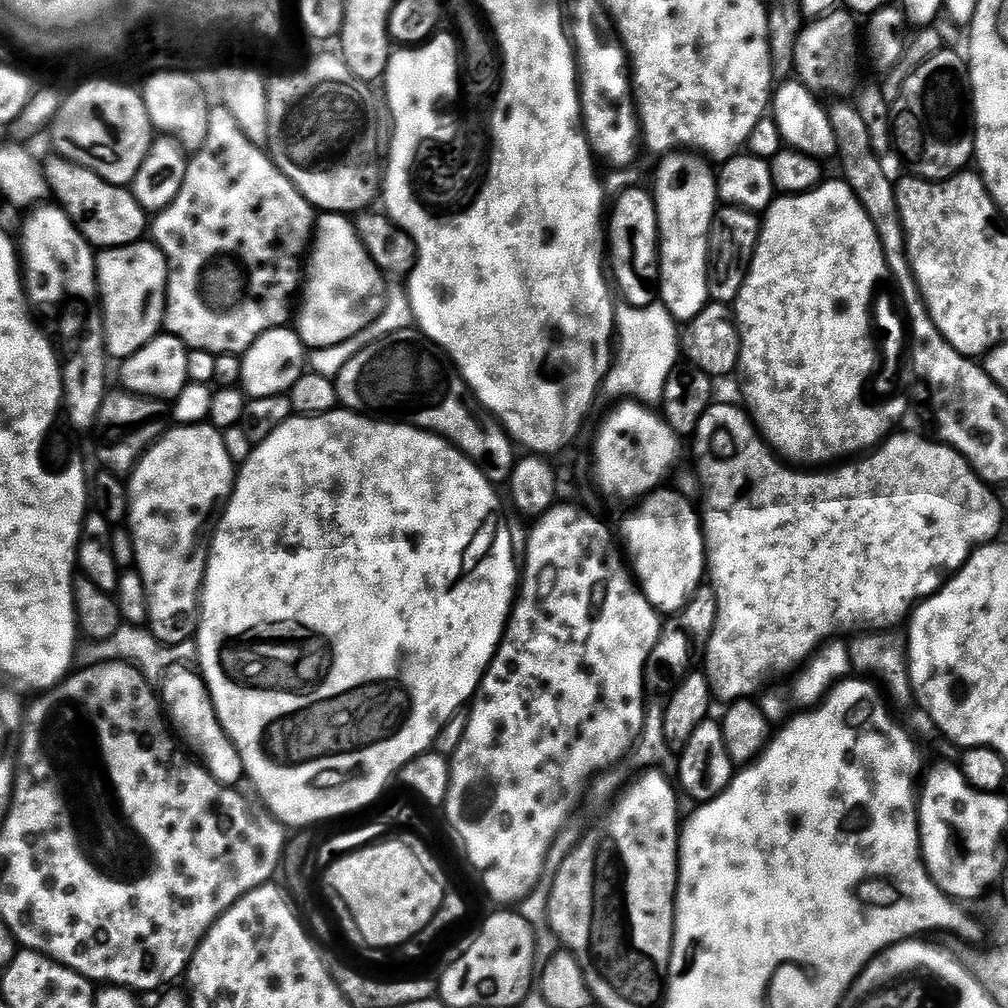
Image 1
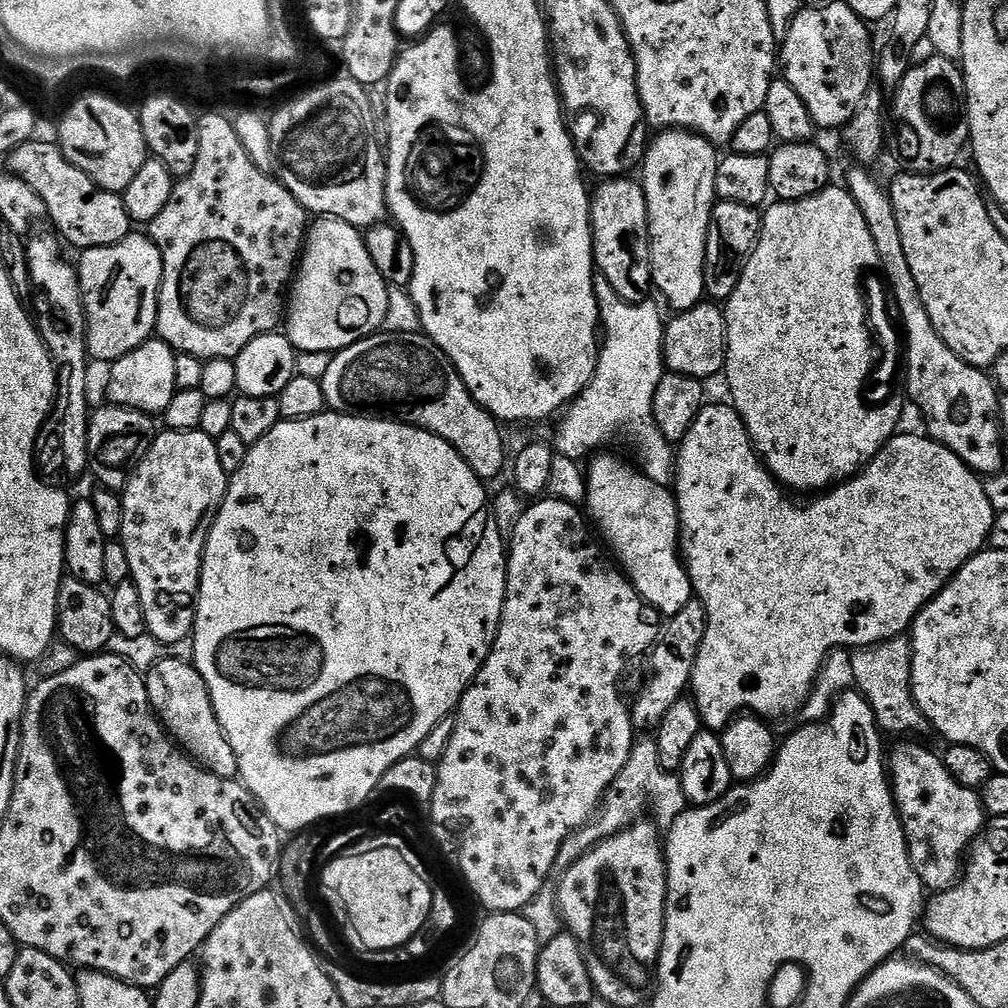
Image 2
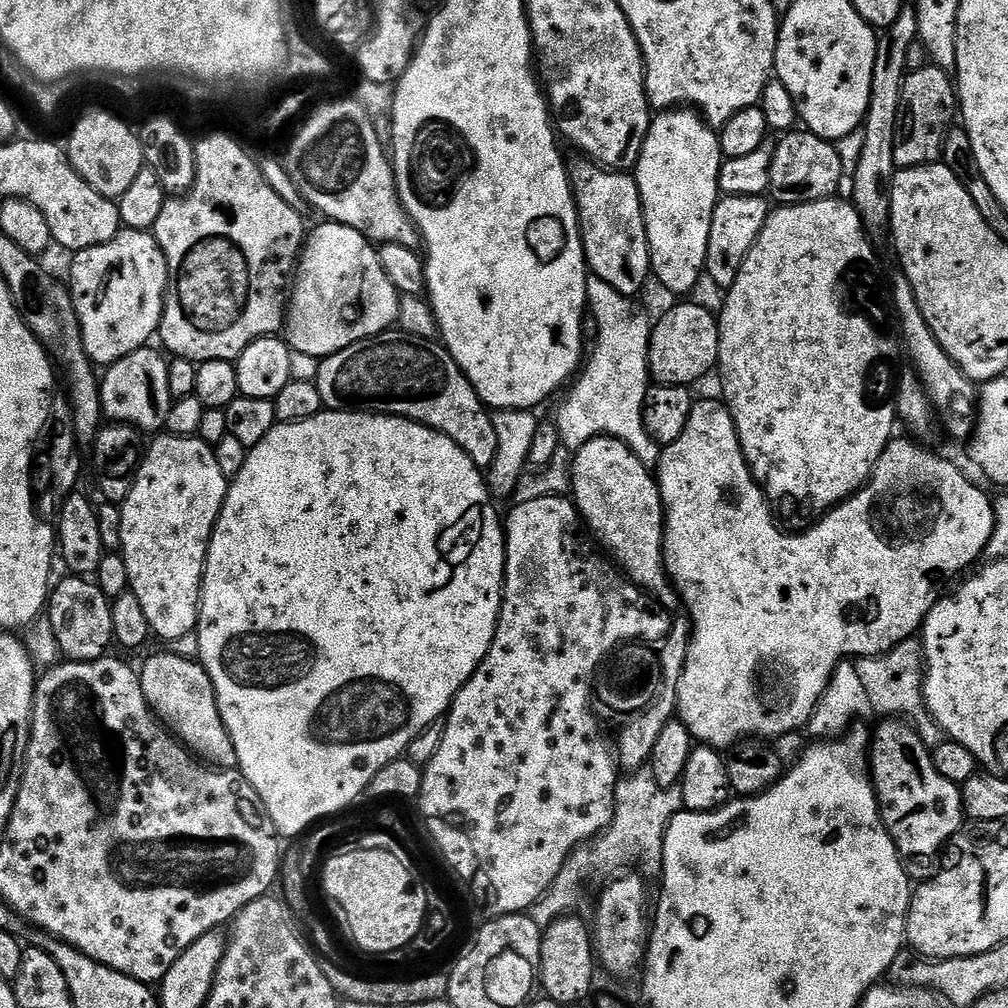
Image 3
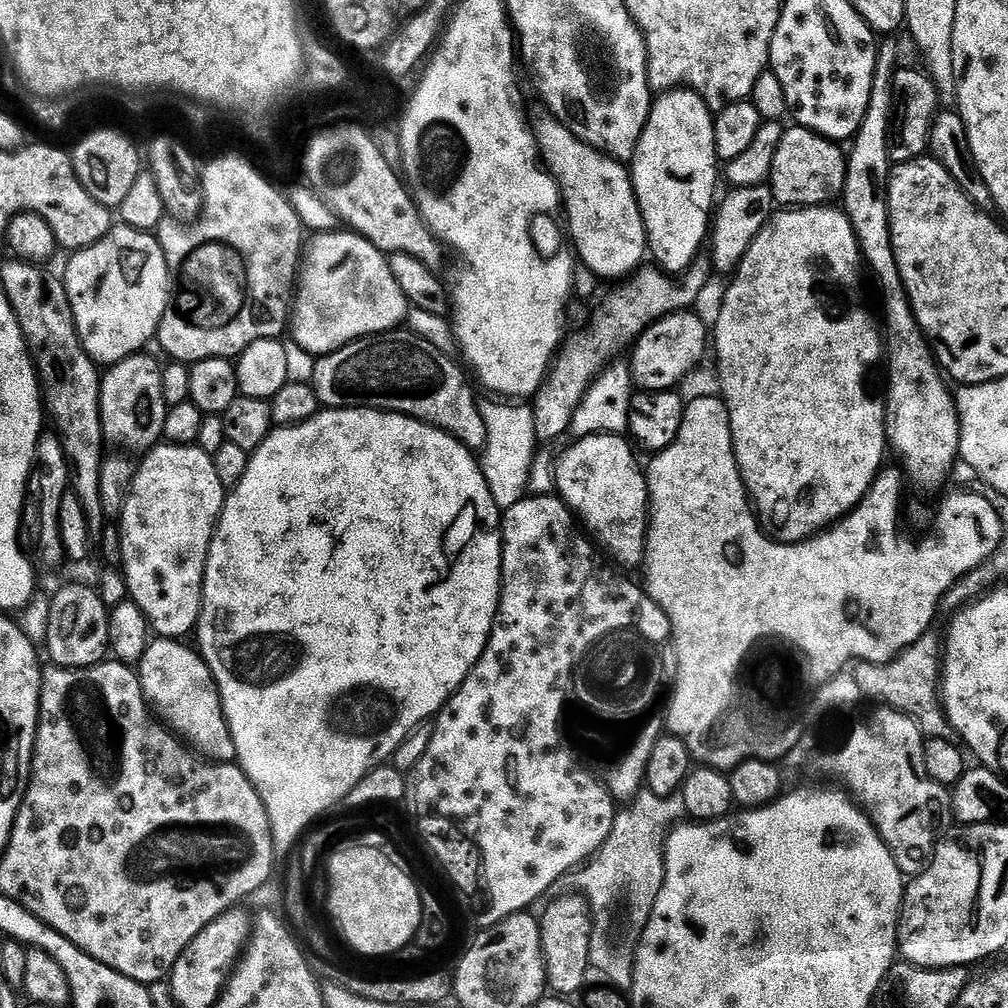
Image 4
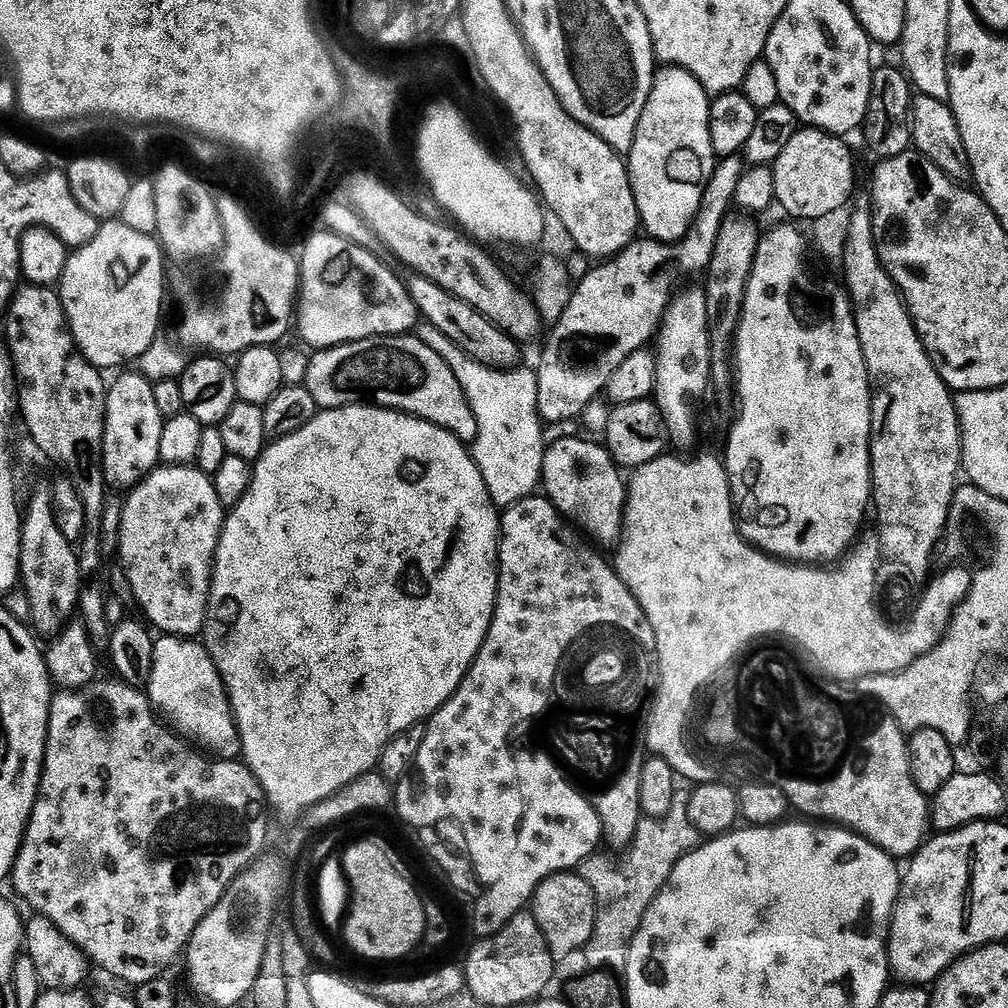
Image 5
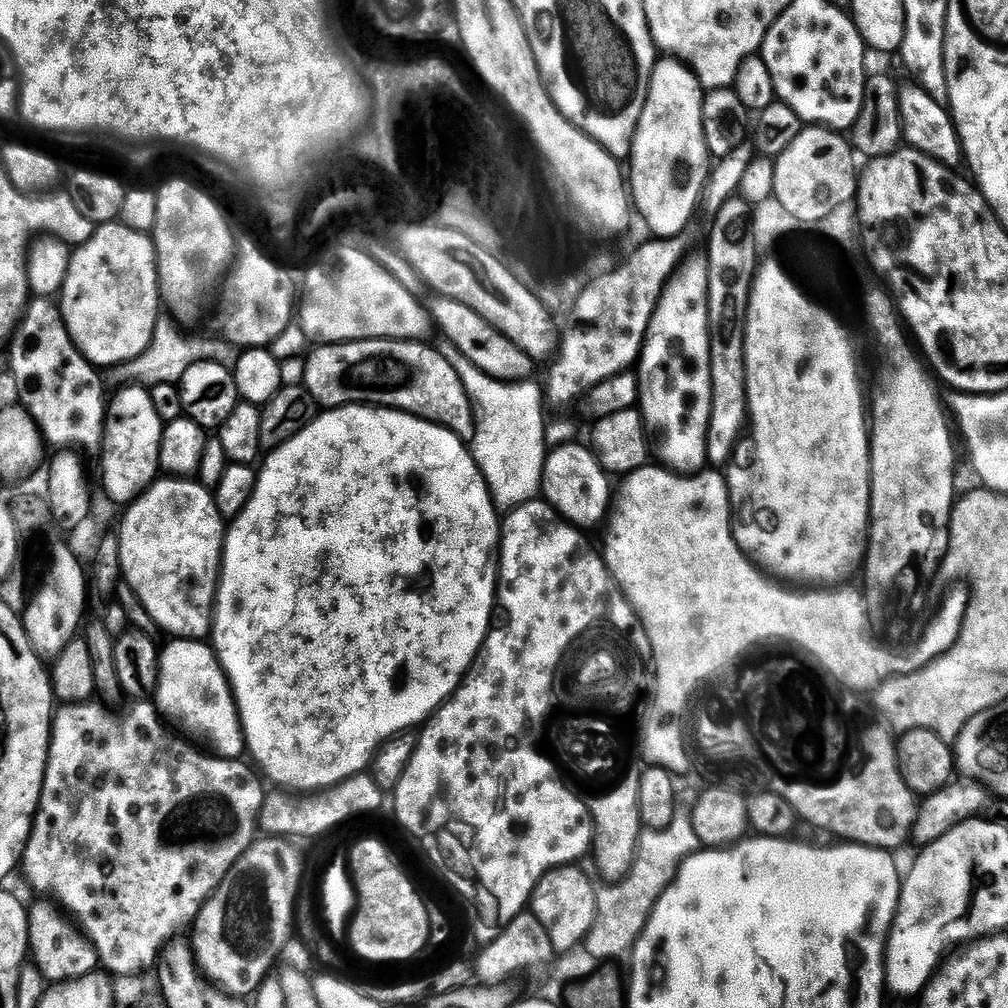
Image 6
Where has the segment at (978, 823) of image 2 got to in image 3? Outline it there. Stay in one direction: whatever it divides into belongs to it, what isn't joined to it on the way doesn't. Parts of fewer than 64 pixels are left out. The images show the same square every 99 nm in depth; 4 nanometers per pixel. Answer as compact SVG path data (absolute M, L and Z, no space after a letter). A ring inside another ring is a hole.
M884 722L884 725L877 732L875 729L874 739L870 744L870 775L872 784L876 787L876 798L880 802L880 816L884 819L884 824L888 828L888 833L892 836L892 841L896 843L896 848L905 861L911 862L913 860L913 864L909 863L907 865L909 877L917 878L916 876L920 876L919 879L921 881L931 880L934 875L934 867L932 868L932 864L928 859L936 855L936 857L939 857L945 851L948 841L953 840L965 827L966 813L964 810L964 793L961 785L950 782L946 778L942 778L942 774L938 774L938 770L932 761L931 751L922 742L922 738L916 733L915 728L904 722Z

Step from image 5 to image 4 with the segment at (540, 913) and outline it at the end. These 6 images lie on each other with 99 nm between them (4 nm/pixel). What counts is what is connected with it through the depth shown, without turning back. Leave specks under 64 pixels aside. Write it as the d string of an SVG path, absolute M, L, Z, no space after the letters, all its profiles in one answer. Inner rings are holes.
M583 895L560 896L548 909L544 916L539 917L540 933L542 934L542 950L546 960L546 970L548 971L548 988L551 989L557 997L572 998L580 987L585 987L584 979L590 972L590 961L592 960L592 907L589 906L587 899Z

